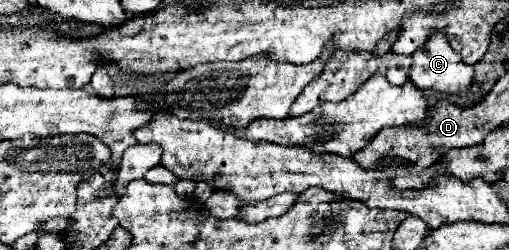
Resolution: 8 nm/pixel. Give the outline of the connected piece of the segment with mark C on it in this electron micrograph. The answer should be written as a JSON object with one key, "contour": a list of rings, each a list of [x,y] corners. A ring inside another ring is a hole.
{"contour":[[[434,32],[428,36],[428,42],[424,42],[422,48],[418,48],[412,54],[412,66],[410,66],[410,80],[418,84],[420,90],[436,90],[436,92],[460,92],[468,90],[472,84],[474,70],[468,64],[462,64],[460,54],[448,44],[448,38],[444,32]]]}

